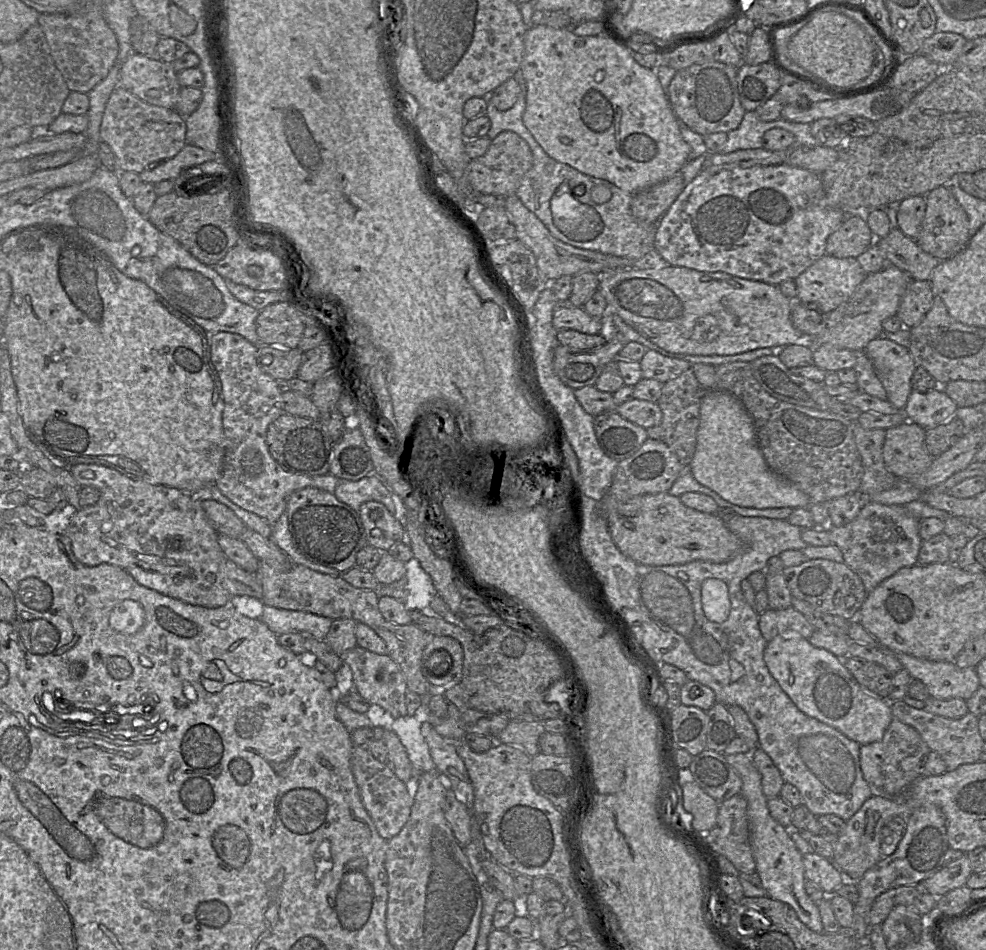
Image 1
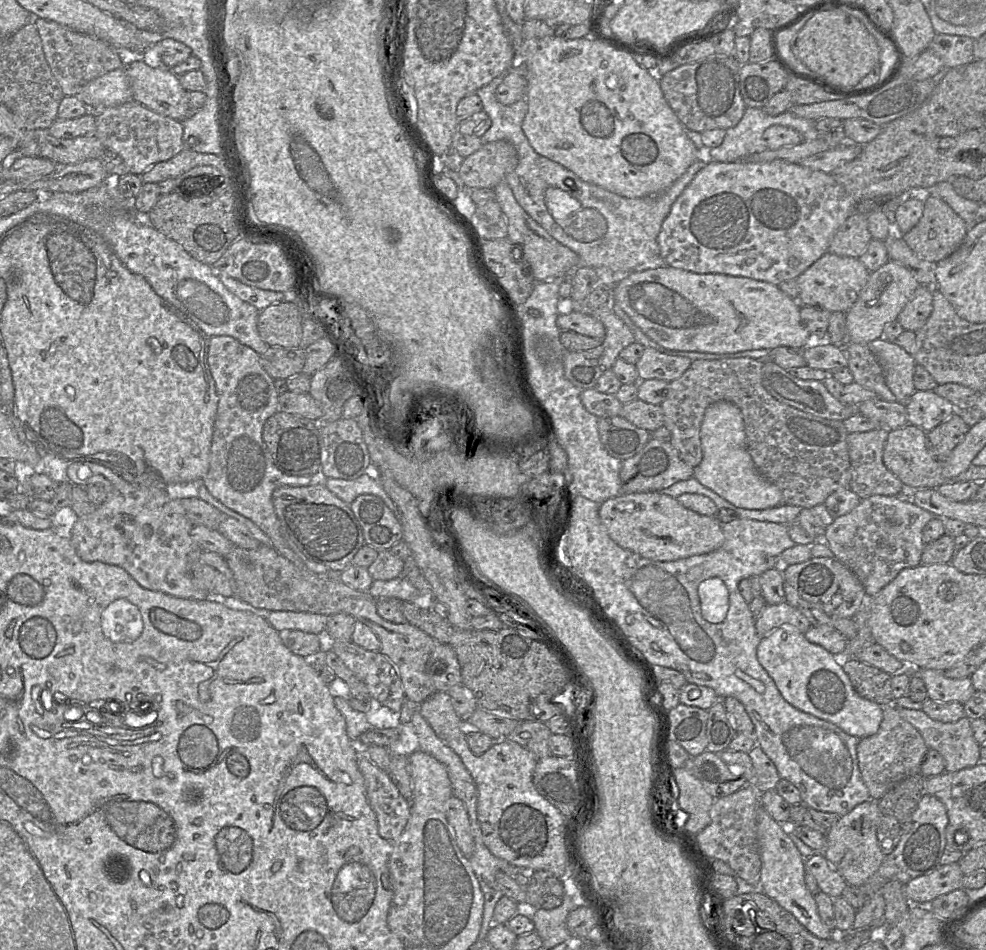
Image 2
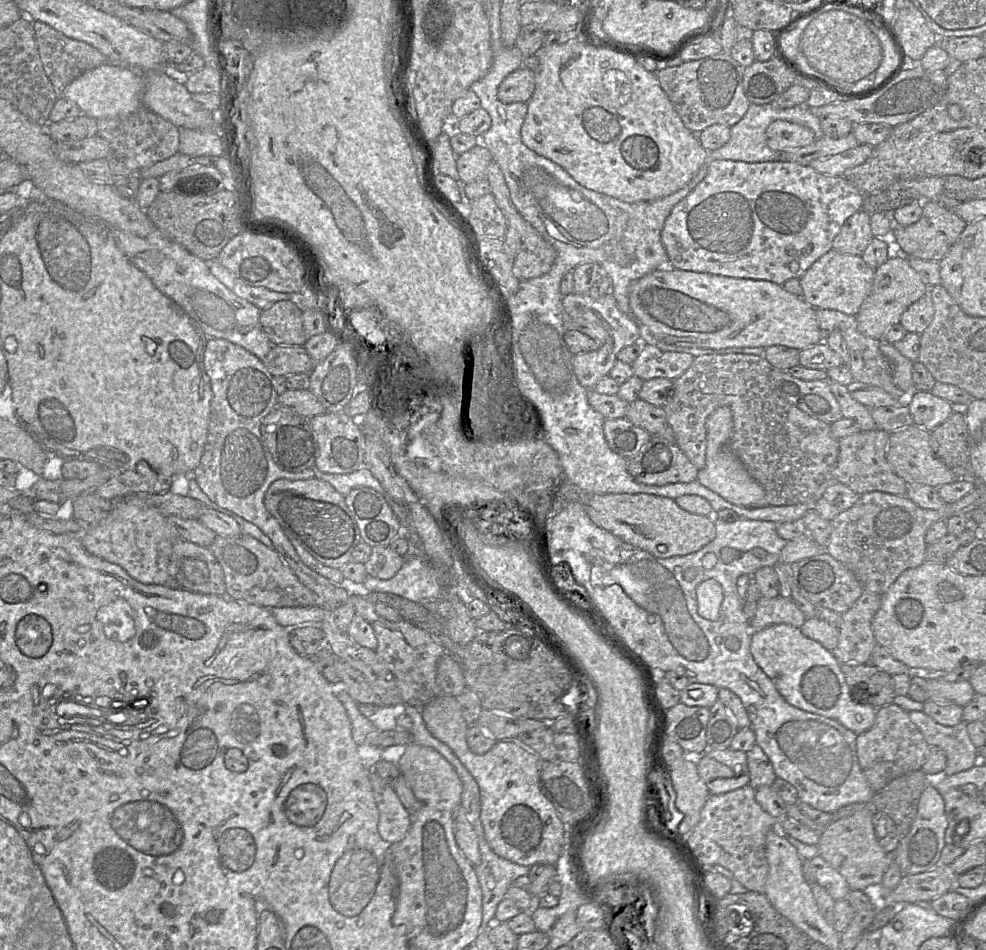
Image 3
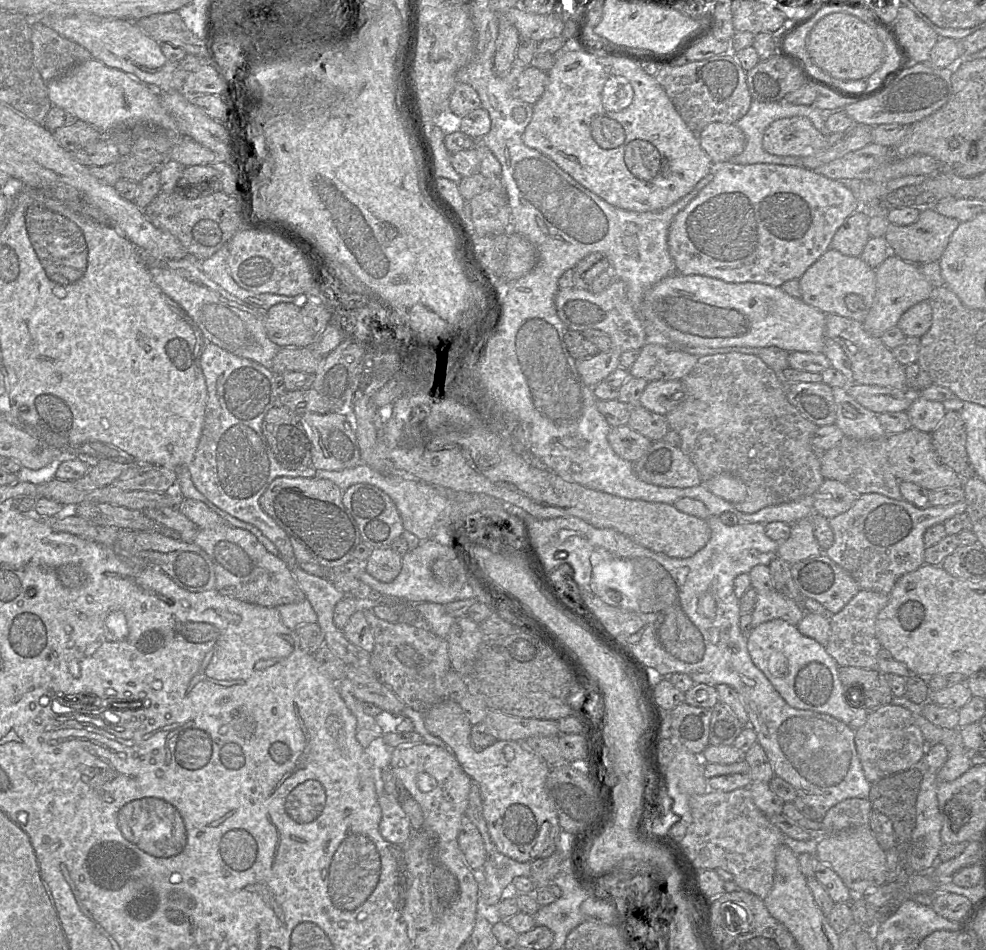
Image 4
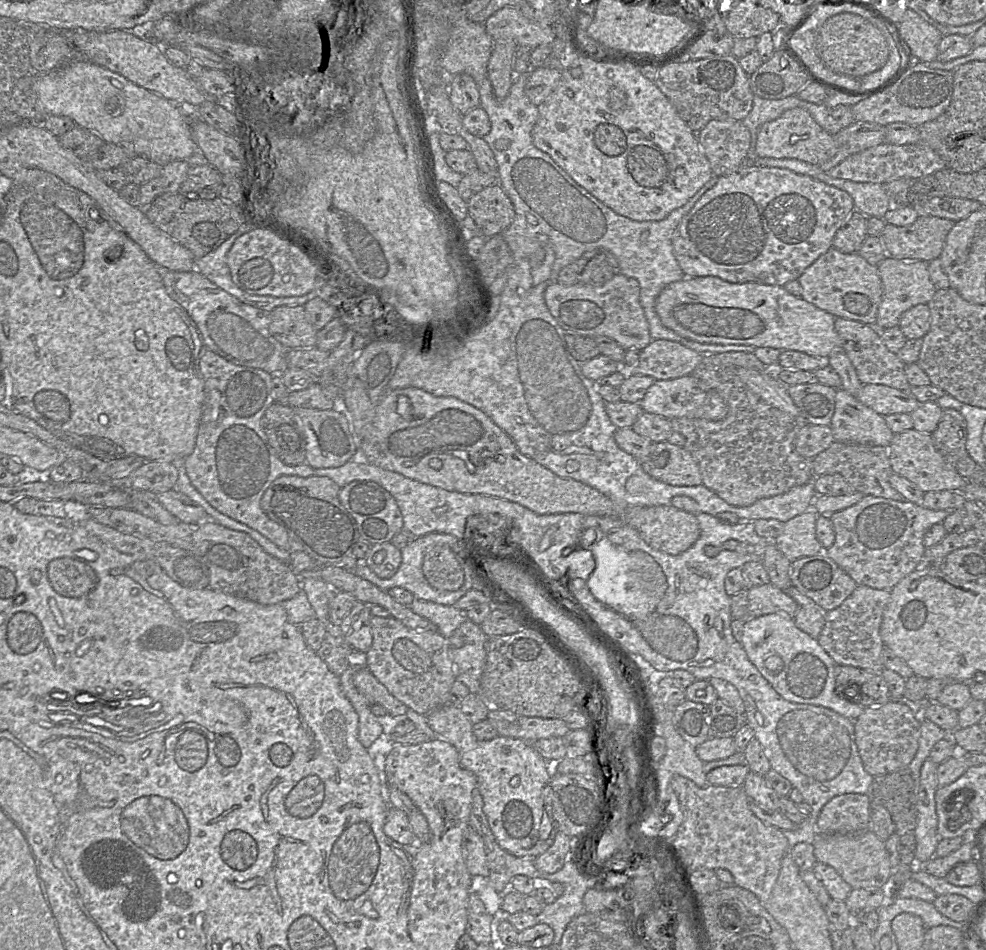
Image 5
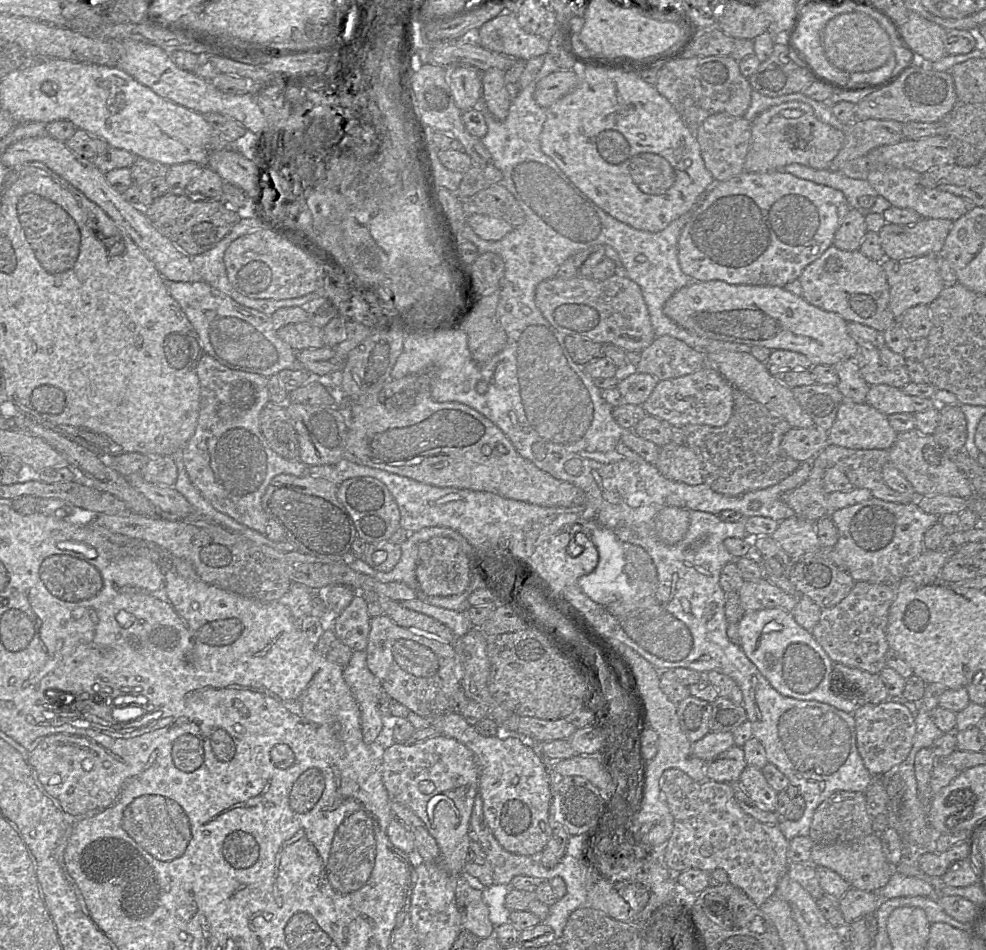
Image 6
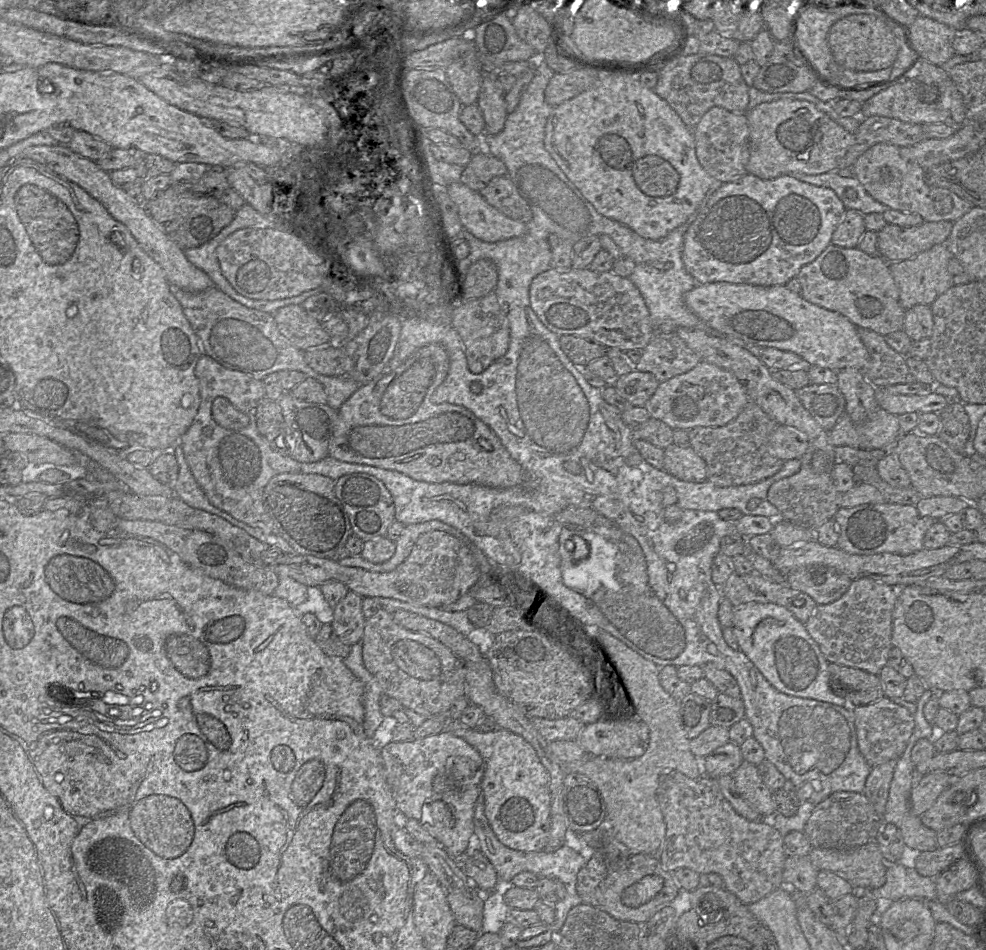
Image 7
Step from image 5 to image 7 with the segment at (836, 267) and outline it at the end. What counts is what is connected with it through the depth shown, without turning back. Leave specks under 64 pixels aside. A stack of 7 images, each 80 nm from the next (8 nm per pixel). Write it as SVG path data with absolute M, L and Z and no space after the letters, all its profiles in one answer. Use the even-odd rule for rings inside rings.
M831 243L814 261L804 265L796 278L802 298L842 314L858 328L869 329L882 336L903 330L906 310L900 304L889 263L879 254L868 255L858 247L844 248Z

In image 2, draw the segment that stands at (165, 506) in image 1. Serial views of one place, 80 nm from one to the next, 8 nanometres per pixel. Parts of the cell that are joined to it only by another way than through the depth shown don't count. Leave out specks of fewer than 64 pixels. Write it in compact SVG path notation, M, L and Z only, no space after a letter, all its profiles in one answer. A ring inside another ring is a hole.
M96 463L70 464L66 473L68 482L81 487L102 485L107 495L104 503L93 513L78 518L69 530L72 545L83 561L119 566L149 590L194 600L211 597L192 581L192 563L201 549L190 536L194 525L186 516L180 499L171 499L163 489L130 483Z

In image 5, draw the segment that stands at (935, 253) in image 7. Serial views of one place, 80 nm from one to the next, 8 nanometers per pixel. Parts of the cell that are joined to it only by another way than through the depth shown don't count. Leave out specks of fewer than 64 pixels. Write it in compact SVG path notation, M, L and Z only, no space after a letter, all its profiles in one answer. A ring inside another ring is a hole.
M886 256L877 265L877 268L882 281L882 298L874 325L878 330L898 326L899 320L905 311L918 304L927 304L936 291L936 287L929 276L928 262L899 260Z

